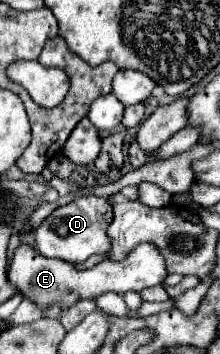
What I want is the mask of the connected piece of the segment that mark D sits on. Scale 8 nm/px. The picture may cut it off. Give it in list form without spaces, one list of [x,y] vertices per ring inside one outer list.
[[[76,198],[74,202],[56,208],[36,228],[36,248],[46,258],[60,258],[70,264],[82,264],[94,254],[108,256],[112,240],[108,236],[108,224],[112,222],[112,204],[106,198]]]

